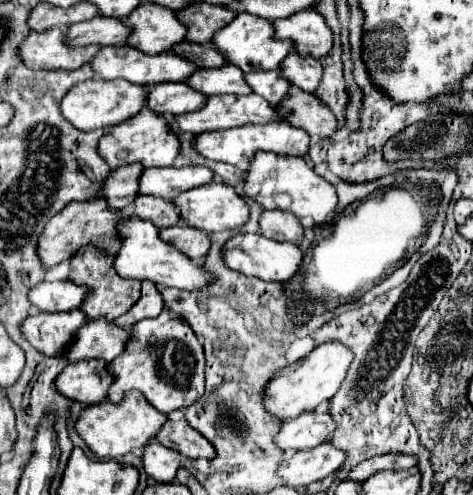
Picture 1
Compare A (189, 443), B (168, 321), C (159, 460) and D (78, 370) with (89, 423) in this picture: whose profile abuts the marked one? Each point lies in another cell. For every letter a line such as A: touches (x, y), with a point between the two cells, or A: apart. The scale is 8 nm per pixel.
A: touches (159, 429)
B: touches (143, 396)
C: touches (146, 444)
D: touches (95, 403)

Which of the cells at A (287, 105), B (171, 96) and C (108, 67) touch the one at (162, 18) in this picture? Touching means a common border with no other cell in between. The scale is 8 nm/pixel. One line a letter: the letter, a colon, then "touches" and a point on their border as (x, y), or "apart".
A: apart
B: apart
C: touches (145, 51)

